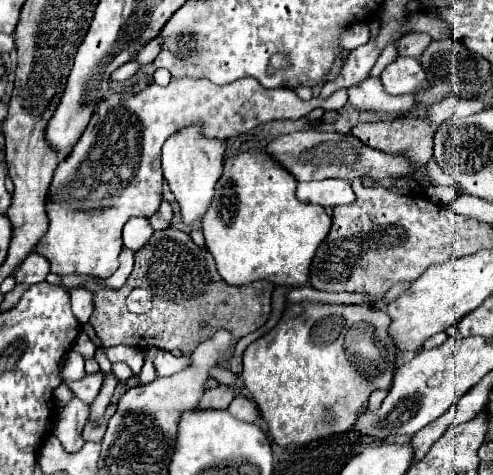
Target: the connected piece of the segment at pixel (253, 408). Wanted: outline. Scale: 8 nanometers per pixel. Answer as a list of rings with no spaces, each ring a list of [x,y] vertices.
[[[241,395],[241,397],[235,397],[231,407],[229,407],[229,413],[235,415],[237,419],[241,421],[247,421],[247,423],[255,423],[259,419],[259,409],[257,405],[253,403],[253,399]]]

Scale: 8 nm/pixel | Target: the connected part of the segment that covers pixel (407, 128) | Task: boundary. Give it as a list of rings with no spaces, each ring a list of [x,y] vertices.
[[[407,115],[393,121],[363,123],[353,127],[351,133],[373,149],[407,155],[417,165],[425,165],[433,157],[433,131],[421,117]]]

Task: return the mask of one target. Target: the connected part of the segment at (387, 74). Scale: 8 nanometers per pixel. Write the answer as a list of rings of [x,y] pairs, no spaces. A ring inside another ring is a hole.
[[[397,57],[393,63],[389,63],[383,73],[379,75],[385,93],[389,95],[403,95],[411,91],[421,91],[421,85],[425,81],[425,71],[417,59],[411,57]]]

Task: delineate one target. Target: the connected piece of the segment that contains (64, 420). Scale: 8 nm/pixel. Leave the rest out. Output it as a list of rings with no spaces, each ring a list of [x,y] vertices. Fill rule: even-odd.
[[[73,397],[59,413],[55,437],[61,441],[67,453],[77,453],[85,445],[81,431],[83,425],[87,423],[87,417],[89,417],[89,405],[81,403],[77,397]]]

